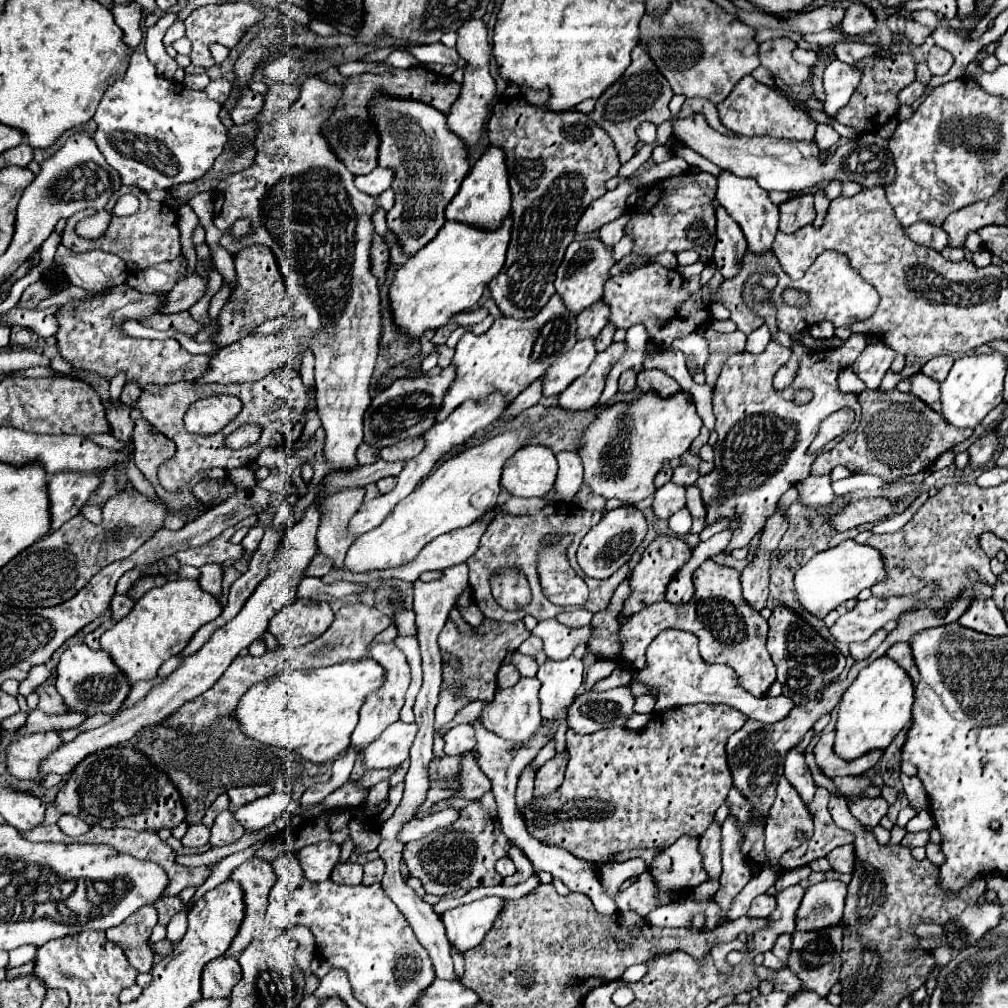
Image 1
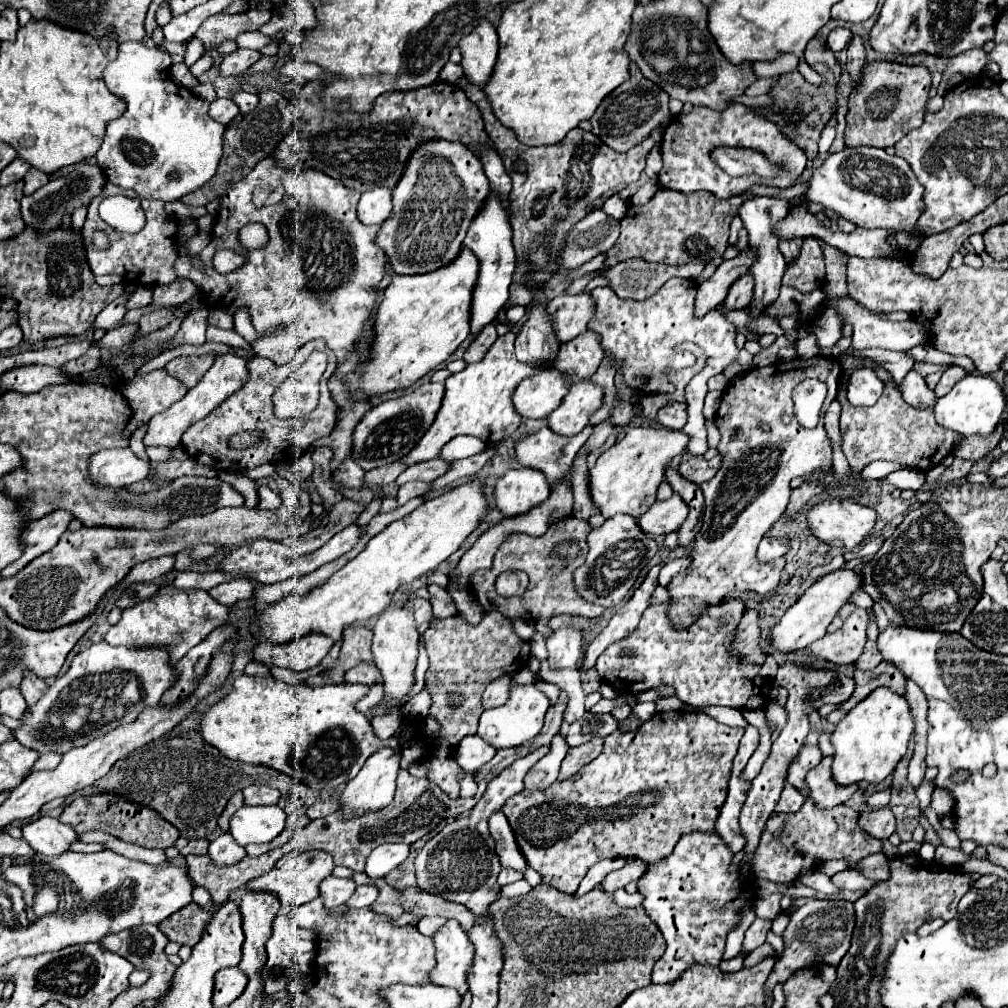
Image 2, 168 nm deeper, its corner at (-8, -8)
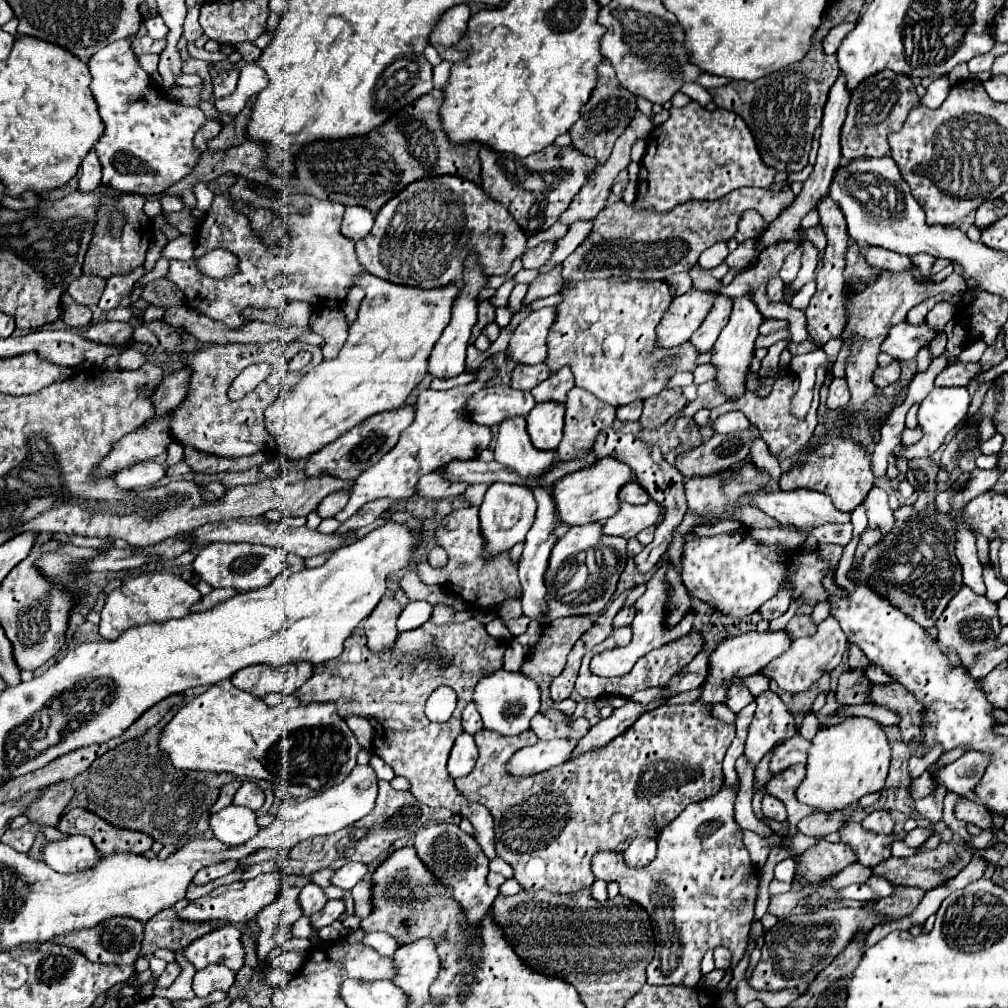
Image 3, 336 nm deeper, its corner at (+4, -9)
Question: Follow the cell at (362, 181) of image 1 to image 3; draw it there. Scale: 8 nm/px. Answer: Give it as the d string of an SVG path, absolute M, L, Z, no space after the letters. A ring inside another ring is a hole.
M350 205L344 211L344 221L342 221L342 233L352 239L362 239L364 235L370 233L374 225L374 213L370 213L362 205Z

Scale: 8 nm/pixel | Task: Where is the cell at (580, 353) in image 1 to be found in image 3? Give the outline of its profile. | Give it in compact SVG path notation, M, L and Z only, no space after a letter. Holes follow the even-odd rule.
M496 383L478 391L466 405L476 423L500 425L506 417L526 417L536 405L532 393L516 391L510 385Z

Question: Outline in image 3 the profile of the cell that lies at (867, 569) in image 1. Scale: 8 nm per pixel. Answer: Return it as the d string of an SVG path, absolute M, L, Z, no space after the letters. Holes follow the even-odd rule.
M786 629L780 631L750 631L736 637L730 637L728 641L720 643L716 651L710 657L710 671L708 671L708 687L704 687L700 699L702 703L724 703L726 701L726 687L722 683L732 677L746 677L752 673L758 673L762 667L766 667L774 657L780 657L786 649L790 649L792 637Z

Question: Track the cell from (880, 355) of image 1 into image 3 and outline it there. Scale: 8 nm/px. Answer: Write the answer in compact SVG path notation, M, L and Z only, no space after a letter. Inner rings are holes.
M834 377L830 383L830 395L826 401L826 409L842 409L850 399L850 391L846 385L846 379Z

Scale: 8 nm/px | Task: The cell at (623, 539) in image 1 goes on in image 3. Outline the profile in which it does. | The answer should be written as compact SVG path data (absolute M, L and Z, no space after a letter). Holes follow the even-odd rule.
M590 523L572 527L550 555L550 565L546 573L548 587L548 617L568 617L568 615L592 615L606 609L610 597L616 591L616 583L626 567L628 541L624 537L610 537L602 533L602 523Z

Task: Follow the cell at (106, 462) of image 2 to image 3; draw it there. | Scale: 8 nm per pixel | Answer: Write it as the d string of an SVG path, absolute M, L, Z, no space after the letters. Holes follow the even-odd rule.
M142 461L138 465L132 465L130 469L122 469L122 473L114 473L112 479L120 489L138 489L138 487L154 485L164 475L166 475L166 471L160 463Z

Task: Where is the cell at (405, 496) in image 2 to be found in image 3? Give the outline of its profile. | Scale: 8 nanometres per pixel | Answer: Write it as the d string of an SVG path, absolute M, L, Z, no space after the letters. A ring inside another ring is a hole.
M440 469L434 473L424 475L418 481L418 489L416 495L424 497L424 499L446 499L446 497L454 497L454 495L462 495L464 489L468 485L466 483L450 483L448 479L444 479L440 475Z

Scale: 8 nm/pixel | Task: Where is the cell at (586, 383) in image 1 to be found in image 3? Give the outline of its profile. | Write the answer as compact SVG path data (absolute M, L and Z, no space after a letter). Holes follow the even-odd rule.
M554 401L536 403L536 407L526 417L528 435L536 449L556 449L562 441L562 413L564 405L554 405Z

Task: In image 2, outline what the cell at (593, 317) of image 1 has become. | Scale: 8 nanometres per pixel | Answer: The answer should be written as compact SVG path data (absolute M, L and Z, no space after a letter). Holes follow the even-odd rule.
M590 330L582 336L574 338L570 344L562 344L558 352L558 360L554 370L568 376L568 384L576 384L580 380L588 380L602 362L602 348L598 344L598 336Z

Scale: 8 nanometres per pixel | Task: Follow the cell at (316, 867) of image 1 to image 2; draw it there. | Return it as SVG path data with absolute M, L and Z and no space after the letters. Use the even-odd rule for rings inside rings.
M292 852L288 856L284 856L282 860L278 860L278 864L264 876L258 876L256 880L250 880L244 888L250 892L272 892L278 896L282 908L294 908L294 906L302 906L310 900L314 900L318 896L318 884L330 876L334 864L328 856L328 852Z

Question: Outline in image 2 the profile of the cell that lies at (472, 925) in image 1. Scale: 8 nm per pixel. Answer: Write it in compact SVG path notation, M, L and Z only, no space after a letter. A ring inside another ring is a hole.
M448 920L432 940L436 948L436 966L430 970L430 982L450 986L464 996L468 992L466 972L472 964L474 946L456 920Z

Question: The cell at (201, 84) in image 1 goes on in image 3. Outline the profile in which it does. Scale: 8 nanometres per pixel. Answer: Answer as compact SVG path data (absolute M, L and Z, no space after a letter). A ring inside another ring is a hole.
M140 55L140 65L150 73L154 75L158 71L158 63L160 63L160 57L158 55Z

